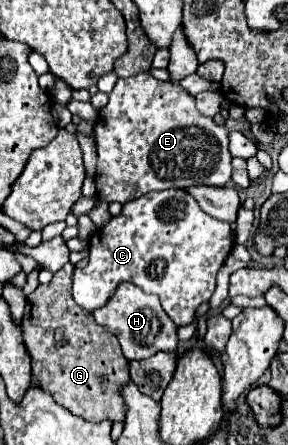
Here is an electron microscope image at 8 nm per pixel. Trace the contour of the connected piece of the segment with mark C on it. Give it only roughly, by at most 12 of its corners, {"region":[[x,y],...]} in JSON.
{"region":[[186,190],[144,194],[90,238],[74,300],[120,282],[176,326],[214,294],[230,224]]}

